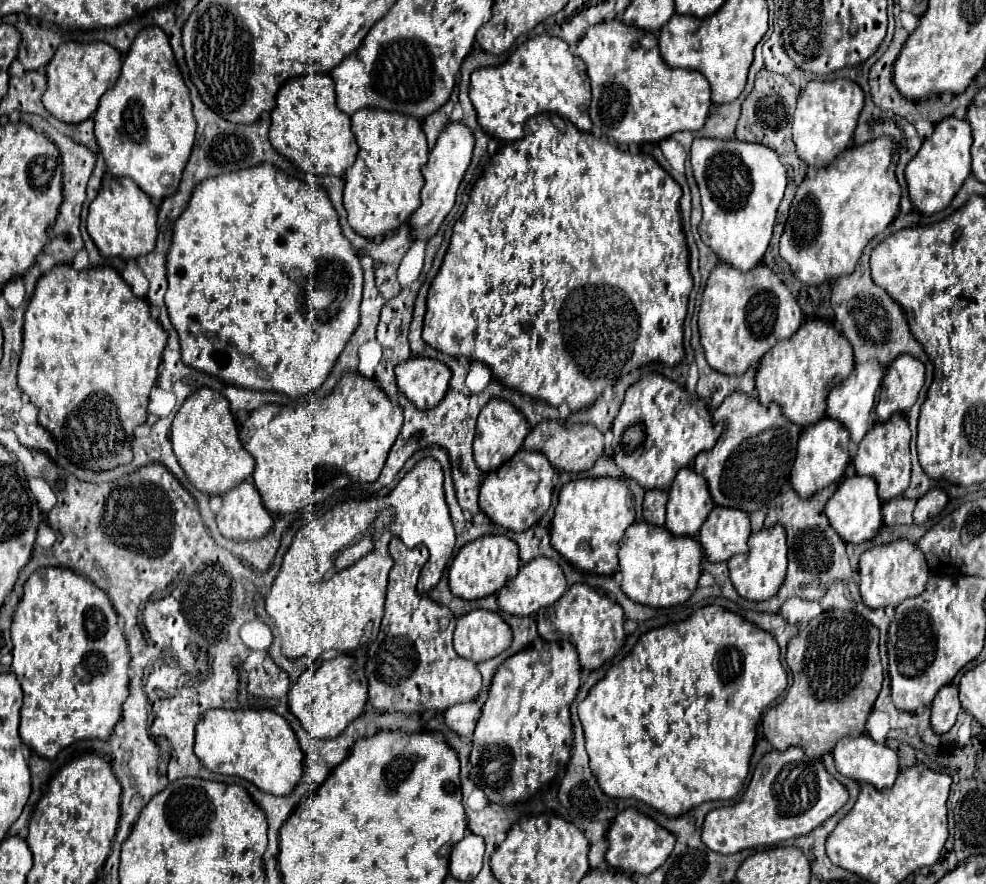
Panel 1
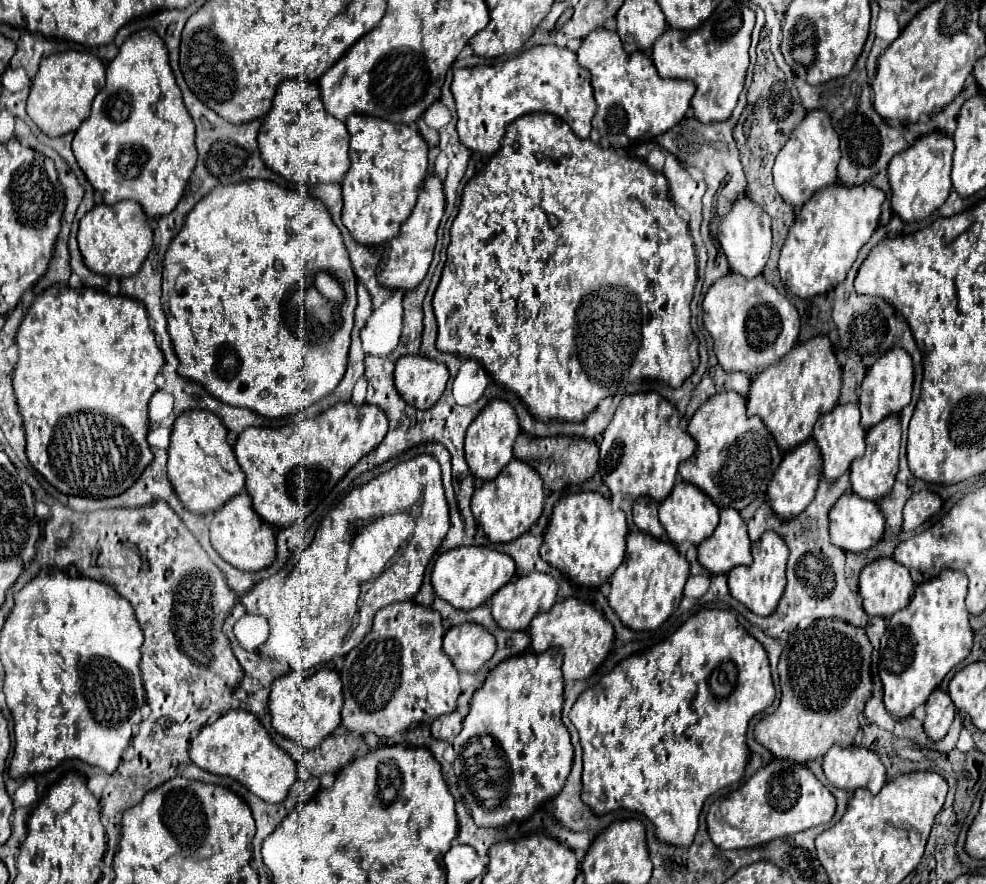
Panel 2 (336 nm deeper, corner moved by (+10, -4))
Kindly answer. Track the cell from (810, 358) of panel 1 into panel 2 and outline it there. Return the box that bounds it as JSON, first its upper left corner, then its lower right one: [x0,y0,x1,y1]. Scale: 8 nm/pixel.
[748,336,842,452]

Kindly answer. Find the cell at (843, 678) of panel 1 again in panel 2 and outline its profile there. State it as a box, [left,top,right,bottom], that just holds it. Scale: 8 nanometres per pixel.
[756,620,872,764]

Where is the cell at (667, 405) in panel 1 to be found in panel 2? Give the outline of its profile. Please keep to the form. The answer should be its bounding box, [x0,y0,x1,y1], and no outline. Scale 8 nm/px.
[600,392,696,502]

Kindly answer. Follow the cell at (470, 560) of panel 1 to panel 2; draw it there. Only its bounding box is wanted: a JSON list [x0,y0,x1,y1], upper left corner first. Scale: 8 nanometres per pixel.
[432,546,516,610]

